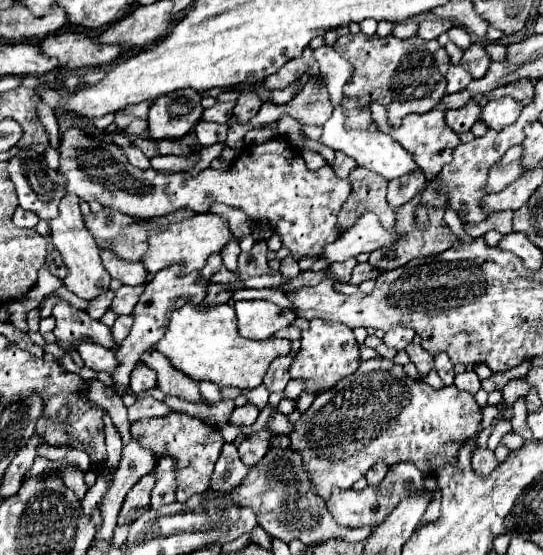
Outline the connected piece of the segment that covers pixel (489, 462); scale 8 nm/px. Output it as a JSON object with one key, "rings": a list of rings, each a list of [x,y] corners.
{"rings":[[[478,446],[472,454],[472,470],[480,476],[488,476],[494,468],[498,466],[498,460],[494,456],[492,450],[488,450],[486,446]]]}

